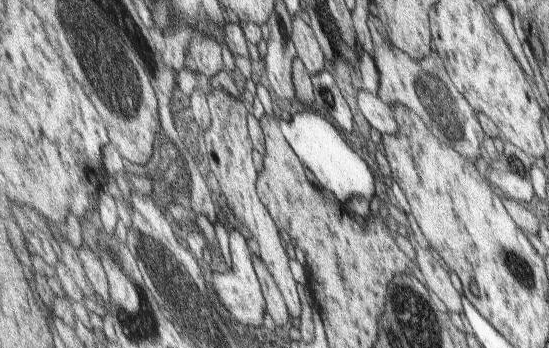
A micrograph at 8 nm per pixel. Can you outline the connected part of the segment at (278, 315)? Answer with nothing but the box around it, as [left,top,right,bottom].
[252,254,290,326]

